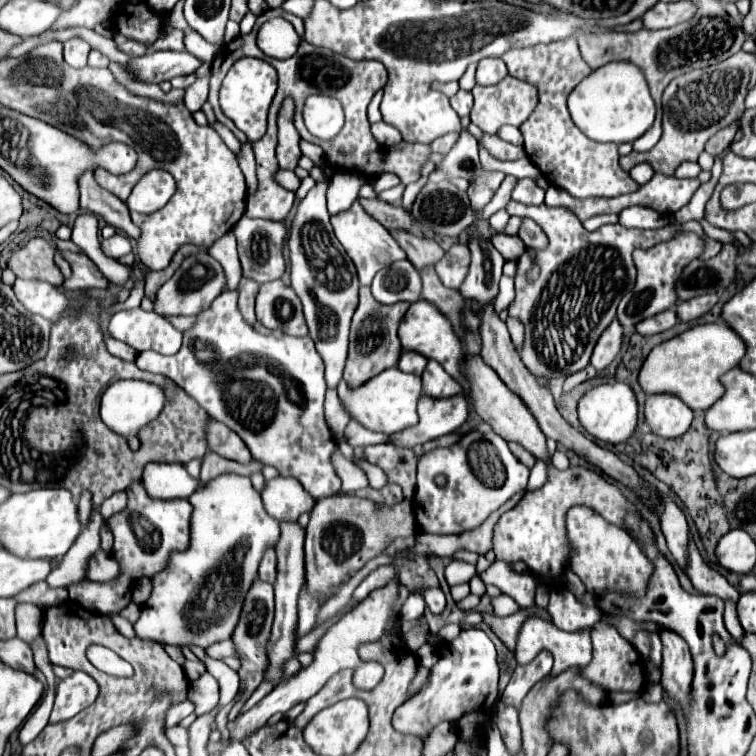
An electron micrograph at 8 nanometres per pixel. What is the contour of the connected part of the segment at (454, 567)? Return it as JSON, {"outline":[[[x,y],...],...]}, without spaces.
{"outline":[[[453,560],[447,570],[445,570],[445,576],[447,576],[447,582],[449,586],[455,586],[455,584],[469,584],[469,580],[475,576],[475,566],[469,564],[469,562],[463,562],[463,560]]]}

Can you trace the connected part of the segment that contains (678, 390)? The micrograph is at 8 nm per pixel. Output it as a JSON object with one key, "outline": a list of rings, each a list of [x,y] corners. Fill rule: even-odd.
{"outline":[[[701,324],[655,346],[643,360],[637,380],[647,396],[669,392],[671,396],[683,400],[695,412],[707,410],[723,394],[719,376],[735,368],[743,356],[745,344],[737,334],[733,334],[733,330],[727,324]]]}

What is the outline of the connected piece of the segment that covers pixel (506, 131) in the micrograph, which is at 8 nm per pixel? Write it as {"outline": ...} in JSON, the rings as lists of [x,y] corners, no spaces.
{"outline":[[[501,126],[501,128],[497,130],[497,136],[499,136],[501,140],[505,140],[505,142],[515,144],[515,146],[523,146],[523,136],[521,136],[519,128],[513,128],[513,126]]]}

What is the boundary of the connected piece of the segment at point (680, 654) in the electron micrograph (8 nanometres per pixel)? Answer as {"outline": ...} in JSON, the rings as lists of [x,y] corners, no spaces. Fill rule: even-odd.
{"outline":[[[669,628],[659,630],[663,642],[663,664],[661,664],[661,682],[669,696],[677,702],[689,702],[689,688],[693,680],[693,660],[687,642]]]}

